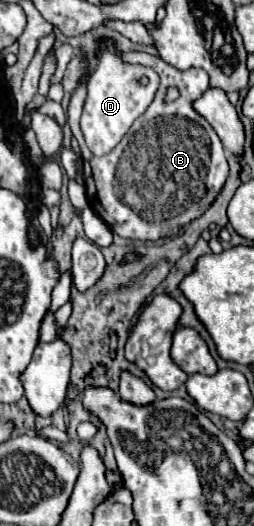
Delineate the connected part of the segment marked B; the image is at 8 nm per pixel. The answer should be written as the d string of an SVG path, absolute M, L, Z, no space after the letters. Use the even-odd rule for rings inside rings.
M122 53L124 61L140 61L142 65L152 67L160 75L160 87L156 91L154 101L150 107L134 121L134 125L128 131L128 145L120 157L120 163L116 167L116 153L112 155L102 155L94 157L84 143L82 131L80 131L80 115L84 109L86 101L86 87L84 83L76 89L70 101L70 127L74 133L74 139L80 145L82 159L84 159L84 181L86 181L86 193L90 199L90 207L108 223L112 233L120 237L130 237L130 239L162 239L162 237L174 237L178 235L190 221L198 219L220 195L226 177L228 177L228 159L224 153L224 147L216 135L216 131L210 127L210 123L196 113L194 101L196 97L202 97L202 93L208 89L208 75L204 69L188 69L188 71L178 71L160 57L148 55L148 53ZM168 87L178 87L180 97L174 103L164 103L164 93Z

